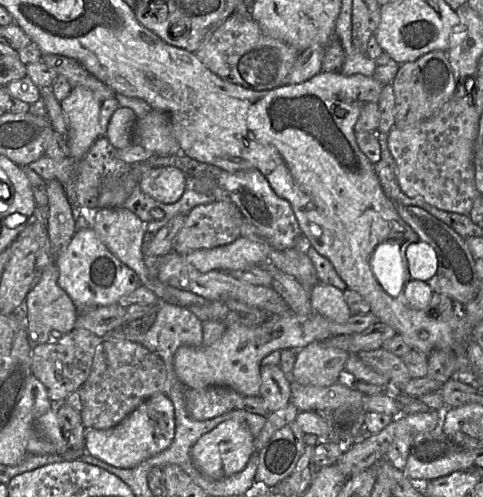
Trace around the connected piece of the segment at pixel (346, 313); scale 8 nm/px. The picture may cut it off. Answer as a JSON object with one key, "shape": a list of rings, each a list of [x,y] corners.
{"shape":[[[317,283],[309,290],[312,310],[336,323],[345,323],[352,316],[343,291],[331,285]]]}

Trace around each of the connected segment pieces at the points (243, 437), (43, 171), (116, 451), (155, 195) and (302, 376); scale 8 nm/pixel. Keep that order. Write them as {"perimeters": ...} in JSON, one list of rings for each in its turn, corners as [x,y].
{"perimeters":[[[[226,420],[202,435],[191,449],[191,458],[201,473],[213,480],[220,480],[242,471],[253,453],[253,439],[246,423]]],[[[98,137],[92,147],[77,164],[70,157],[56,160],[44,154],[42,157],[27,165],[45,181],[58,180],[64,187],[66,196],[75,209],[87,208],[87,211],[96,211],[96,203],[100,184],[103,177],[112,174],[113,171],[128,171],[132,166],[116,157],[116,148],[106,137]]],[[[157,393],[141,403],[131,414],[107,430],[86,429],[86,452],[118,468],[133,468],[164,451],[175,435],[174,407],[163,393]]],[[[154,167],[142,174],[139,186],[156,201],[172,204],[181,198],[186,189],[186,175],[177,167]]],[[[315,341],[297,351],[292,370],[293,380],[304,386],[330,386],[343,371],[349,353]]]]}

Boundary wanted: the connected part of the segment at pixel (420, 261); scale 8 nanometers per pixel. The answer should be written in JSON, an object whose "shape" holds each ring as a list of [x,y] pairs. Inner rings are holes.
{"shape":[[[422,240],[408,245],[406,260],[412,279],[428,282],[437,273],[438,260],[436,253],[428,243]]]}

